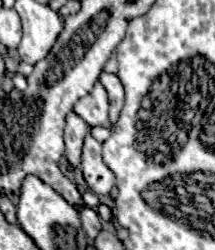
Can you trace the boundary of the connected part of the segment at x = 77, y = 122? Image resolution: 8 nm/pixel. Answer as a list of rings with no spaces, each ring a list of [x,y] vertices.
[[[74,111],[66,115],[66,127],[64,127],[64,141],[66,141],[66,157],[72,163],[72,167],[80,165],[80,153],[82,153],[82,141],[88,133],[88,125],[80,115]]]

